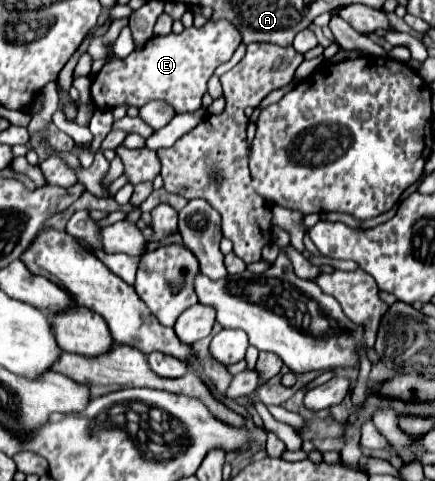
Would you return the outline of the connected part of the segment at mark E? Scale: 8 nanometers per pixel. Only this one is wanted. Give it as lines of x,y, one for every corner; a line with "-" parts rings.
208,20
204,26
186,28
182,34
154,36
144,48
134,50
122,60
110,60
94,78
92,102
100,110
112,110
120,104
144,106
150,100
168,100
176,112
194,112
202,106
206,84
214,70
228,62
240,46
242,34
230,20

